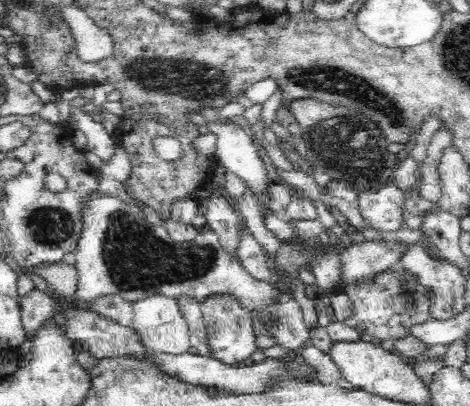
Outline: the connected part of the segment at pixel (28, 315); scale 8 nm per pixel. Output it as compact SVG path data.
M34 286L22 295L22 325L26 328L26 336L31 339L51 316L56 299L46 295L46 291Z

